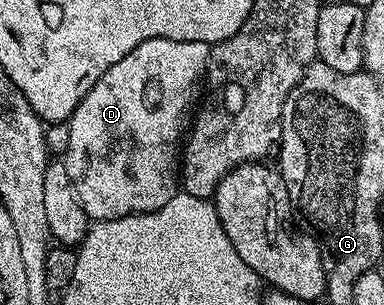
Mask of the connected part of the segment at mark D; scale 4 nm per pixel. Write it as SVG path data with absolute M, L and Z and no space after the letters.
M153 38L149 42L141 42L137 50L125 54L121 62L109 66L93 90L85 94L66 125L65 163L69 178L73 178L77 186L88 221L116 220L122 216L156 212L175 196L181 184L181 145L197 108L195 99L207 74L210 53L211 49L205 42Z

